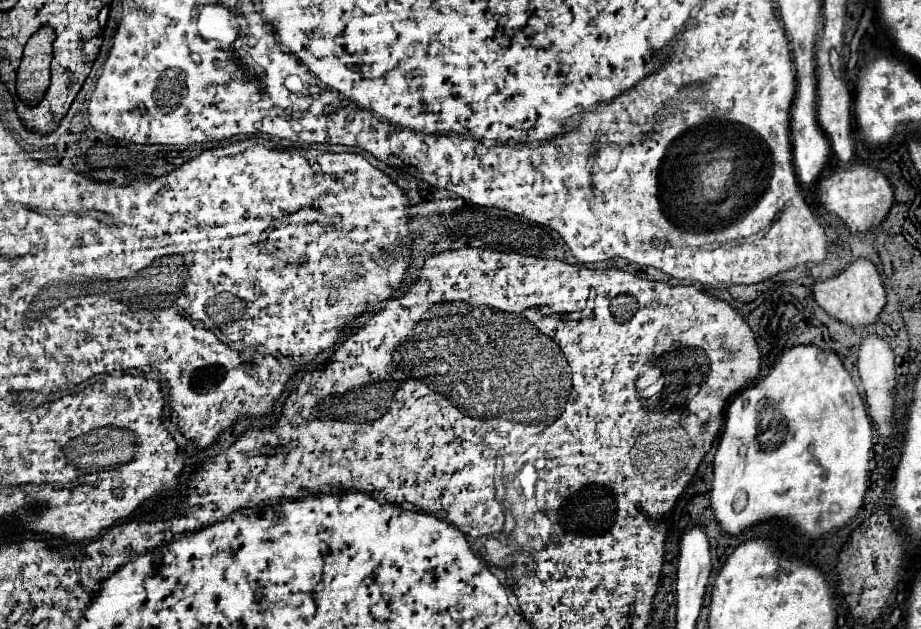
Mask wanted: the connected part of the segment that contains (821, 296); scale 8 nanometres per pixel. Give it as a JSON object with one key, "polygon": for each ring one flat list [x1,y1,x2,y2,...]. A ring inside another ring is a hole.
{"polygon":[[856,257,852,259,846,269,842,269,840,273,836,273,830,279,824,281,816,281,812,285,812,293,816,303,834,319,846,321,852,327,860,327,860,325,868,325,872,321,878,319,878,313,882,311,882,307,886,305,886,293,882,287,882,279,878,275,878,269,874,267,874,263,870,263,864,257]]}

